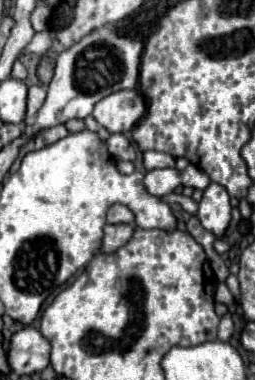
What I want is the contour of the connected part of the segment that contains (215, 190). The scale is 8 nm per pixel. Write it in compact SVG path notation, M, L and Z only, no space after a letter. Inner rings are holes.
M209 184L199 202L197 218L205 230L213 232L217 238L223 238L231 222L231 204L229 194L219 184Z

